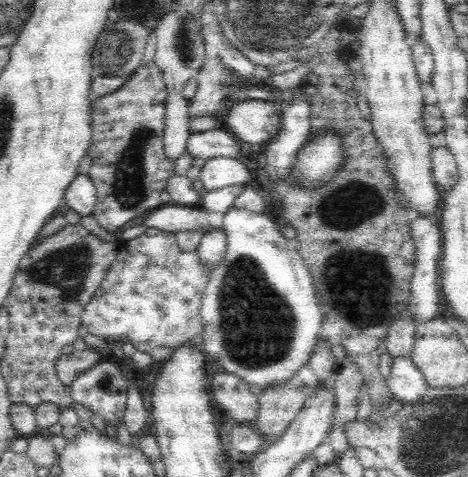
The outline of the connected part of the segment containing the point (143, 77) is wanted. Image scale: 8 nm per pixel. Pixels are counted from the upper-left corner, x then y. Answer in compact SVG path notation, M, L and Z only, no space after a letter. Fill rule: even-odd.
M154 61L148 66L141 64L120 88L92 101L92 141L88 155L93 158L93 162L88 177L97 193L97 203L92 215L109 233L117 231L141 213L164 205L160 196L166 189L169 177L175 174L175 164L167 158L162 142L166 127L166 101L167 88L161 70Z

